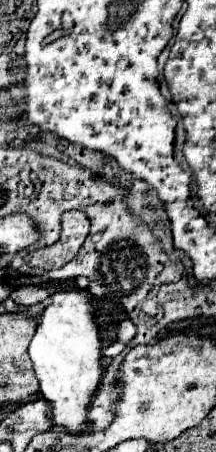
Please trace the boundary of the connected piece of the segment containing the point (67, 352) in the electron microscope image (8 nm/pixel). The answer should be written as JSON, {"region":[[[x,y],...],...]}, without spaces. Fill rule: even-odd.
{"region":[[[68,289],[54,293],[40,317],[30,343],[30,357],[42,395],[52,403],[54,423],[68,433],[82,433],[88,423],[88,407],[102,381],[102,341],[94,321],[96,303],[88,289]]]}

